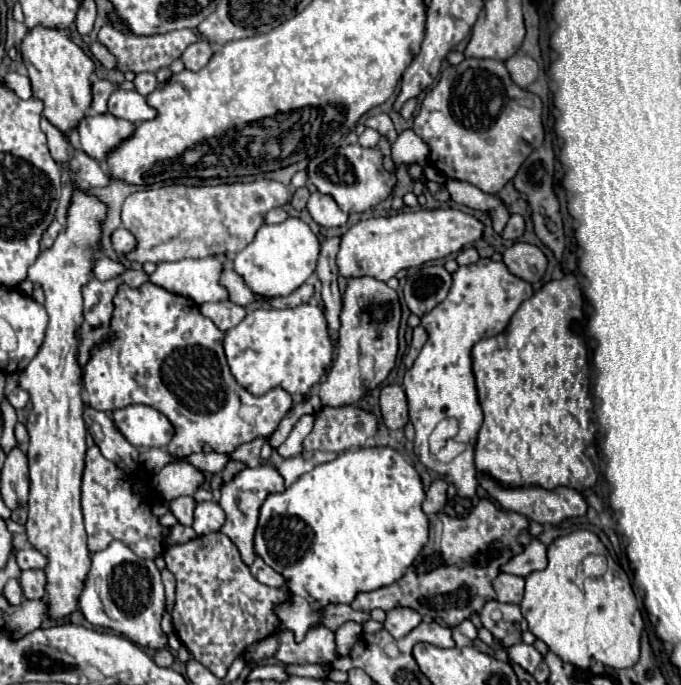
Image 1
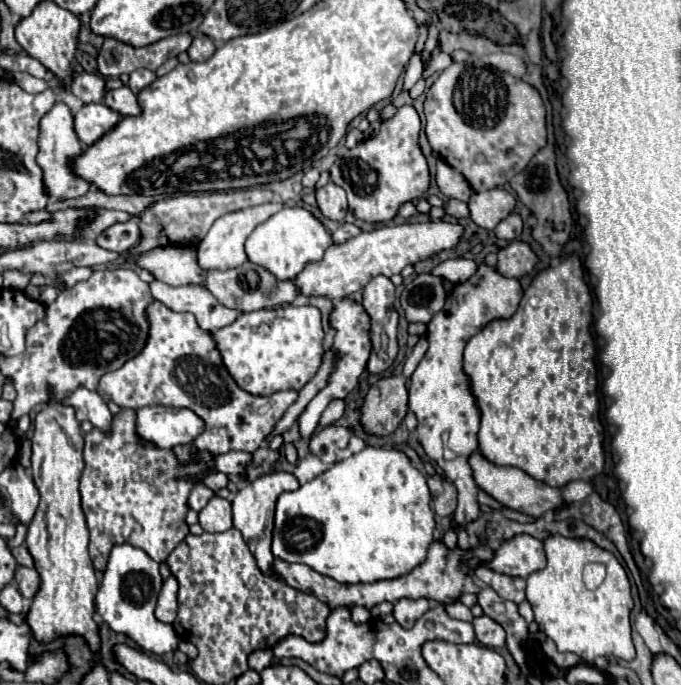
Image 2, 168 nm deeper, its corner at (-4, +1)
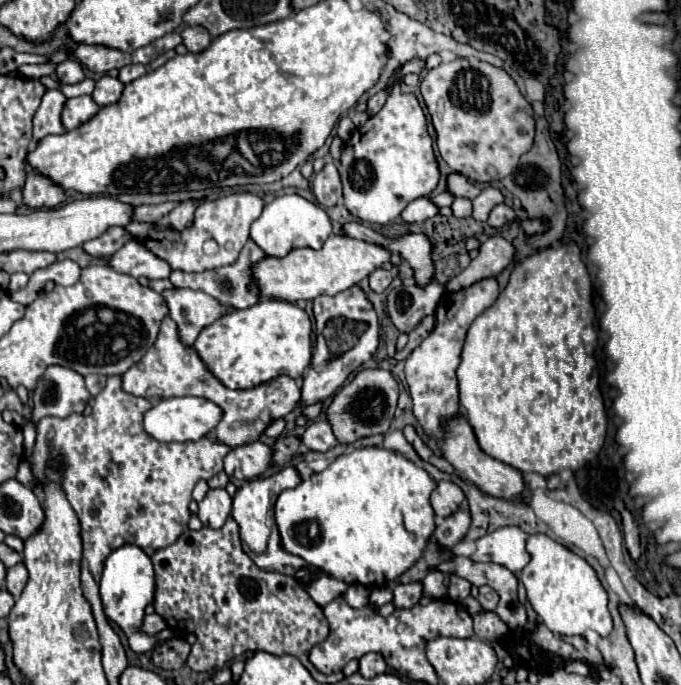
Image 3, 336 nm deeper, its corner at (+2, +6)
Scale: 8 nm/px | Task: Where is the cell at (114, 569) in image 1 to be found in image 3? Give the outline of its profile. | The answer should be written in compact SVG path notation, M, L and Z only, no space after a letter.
M124 544L124 546L116 548L106 558L106 562L104 562L104 574L102 574L102 580L100 580L100 598L102 598L104 614L122 628L122 632L128 638L130 648L136 654L150 652L158 642L170 640L174 636L172 630L168 630L168 628L162 630L162 632L158 632L158 634L146 634L142 630L144 608L154 598L154 568L152 568L150 558L138 546Z

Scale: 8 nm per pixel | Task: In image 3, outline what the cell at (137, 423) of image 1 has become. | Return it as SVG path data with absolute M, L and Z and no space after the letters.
M184 396L184 398L168 398L154 404L144 414L144 430L156 438L158 442L188 442L188 440L200 440L202 436L208 436L214 426L218 424L222 416L222 410L212 404L210 400Z

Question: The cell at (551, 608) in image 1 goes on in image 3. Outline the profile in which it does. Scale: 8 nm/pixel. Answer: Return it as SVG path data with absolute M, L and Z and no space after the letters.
M546 534L528 536L526 550L532 560L522 570L520 580L544 626L556 636L584 636L586 630L596 630L602 638L610 636L614 622L608 610L608 592L598 580L596 570L584 558Z

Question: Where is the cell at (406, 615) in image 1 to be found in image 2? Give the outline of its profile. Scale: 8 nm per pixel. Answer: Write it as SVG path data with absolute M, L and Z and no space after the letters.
M400 599L394 605L394 617L402 627L412 627L428 611L428 599Z

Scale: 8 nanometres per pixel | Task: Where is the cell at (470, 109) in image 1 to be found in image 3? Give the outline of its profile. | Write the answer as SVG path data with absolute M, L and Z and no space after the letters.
M456 58L428 70L420 88L436 128L440 156L472 182L488 184L506 178L518 166L520 156L532 148L534 110L506 70L482 60Z

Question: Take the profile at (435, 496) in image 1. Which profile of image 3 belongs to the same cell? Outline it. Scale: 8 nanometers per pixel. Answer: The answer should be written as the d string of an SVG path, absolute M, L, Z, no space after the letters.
M448 480L438 482L438 486L434 488L434 492L430 496L436 516L442 516L442 518L456 512L464 504L464 500L466 500L464 492L454 482L448 482Z

